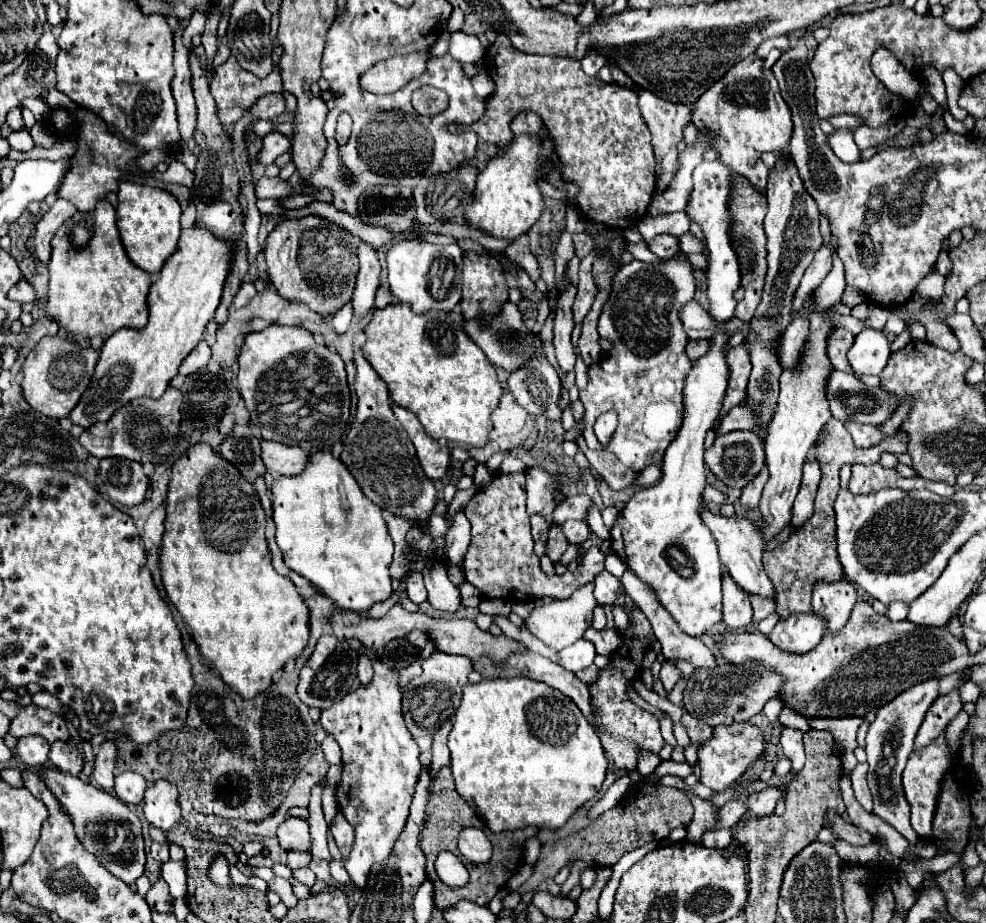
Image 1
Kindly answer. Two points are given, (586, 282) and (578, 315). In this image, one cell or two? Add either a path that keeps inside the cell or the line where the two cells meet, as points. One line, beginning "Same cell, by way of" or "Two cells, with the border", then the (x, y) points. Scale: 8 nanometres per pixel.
Same cell, by way of (582, 297)

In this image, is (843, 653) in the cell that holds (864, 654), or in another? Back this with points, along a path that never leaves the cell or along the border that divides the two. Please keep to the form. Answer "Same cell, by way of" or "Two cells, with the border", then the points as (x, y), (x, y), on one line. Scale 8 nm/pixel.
Same cell, by way of (853, 651)

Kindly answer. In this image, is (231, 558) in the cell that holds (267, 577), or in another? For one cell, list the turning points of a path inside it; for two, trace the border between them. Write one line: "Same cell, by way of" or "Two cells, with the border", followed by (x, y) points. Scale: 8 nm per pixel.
Same cell, by way of (243, 577)

